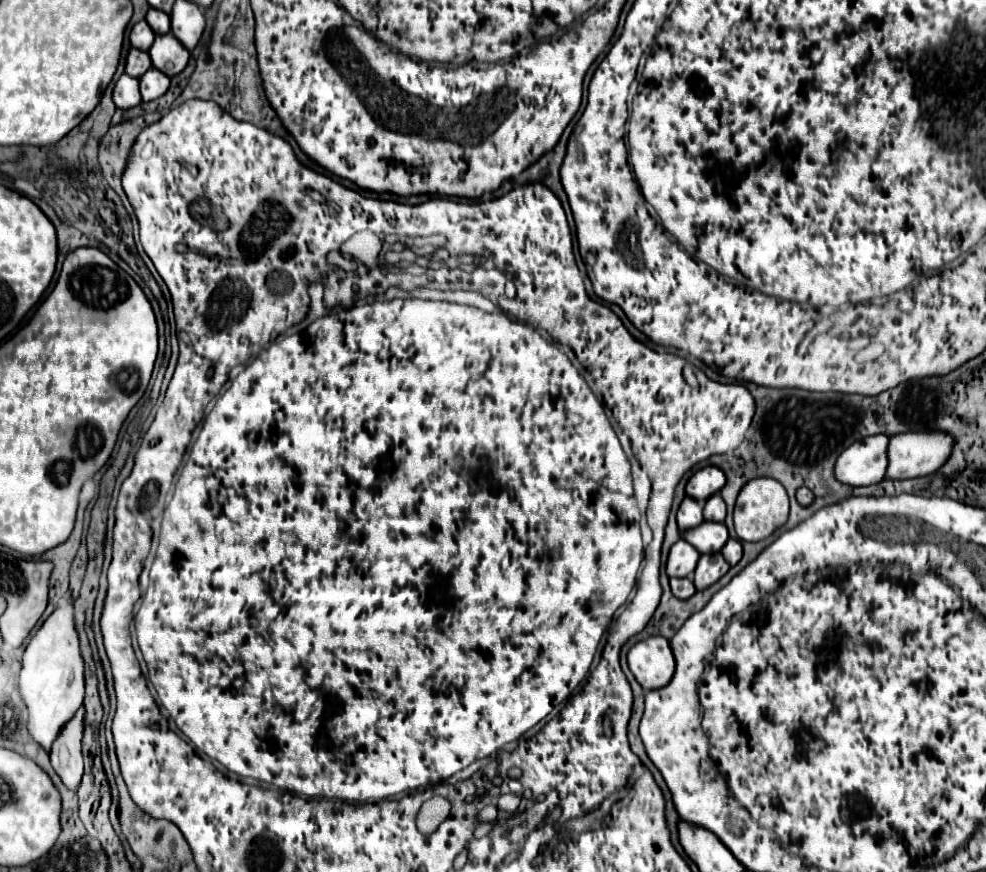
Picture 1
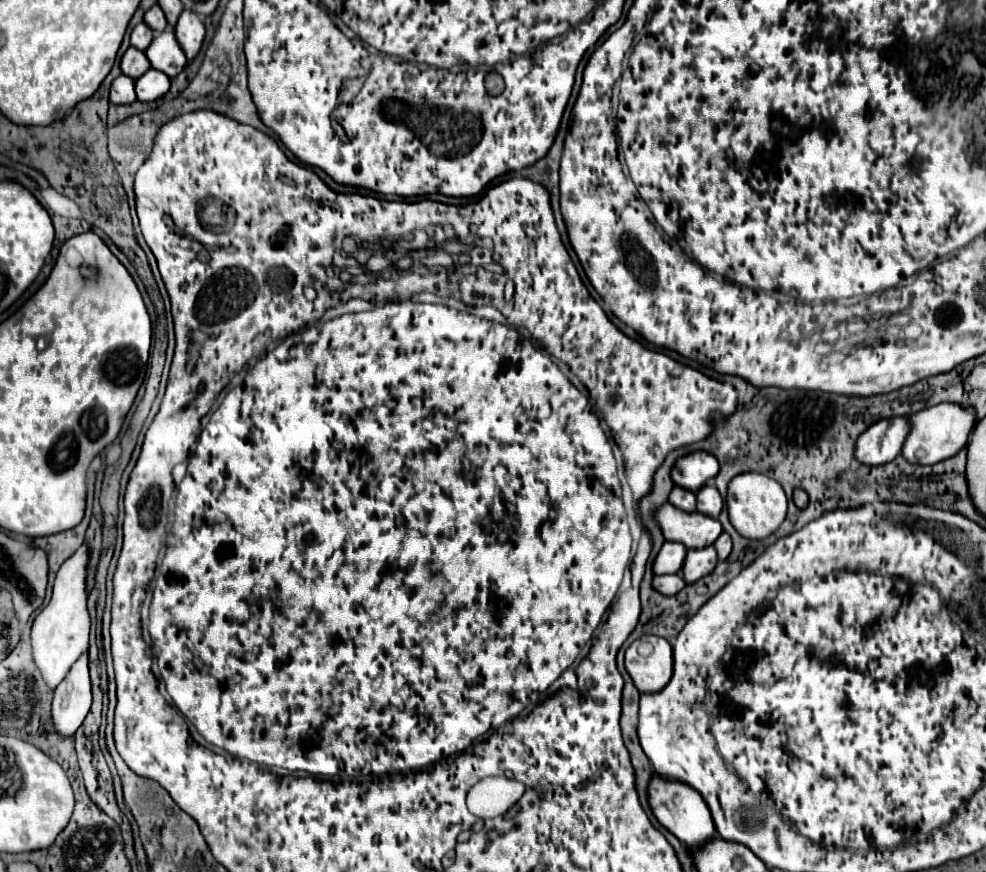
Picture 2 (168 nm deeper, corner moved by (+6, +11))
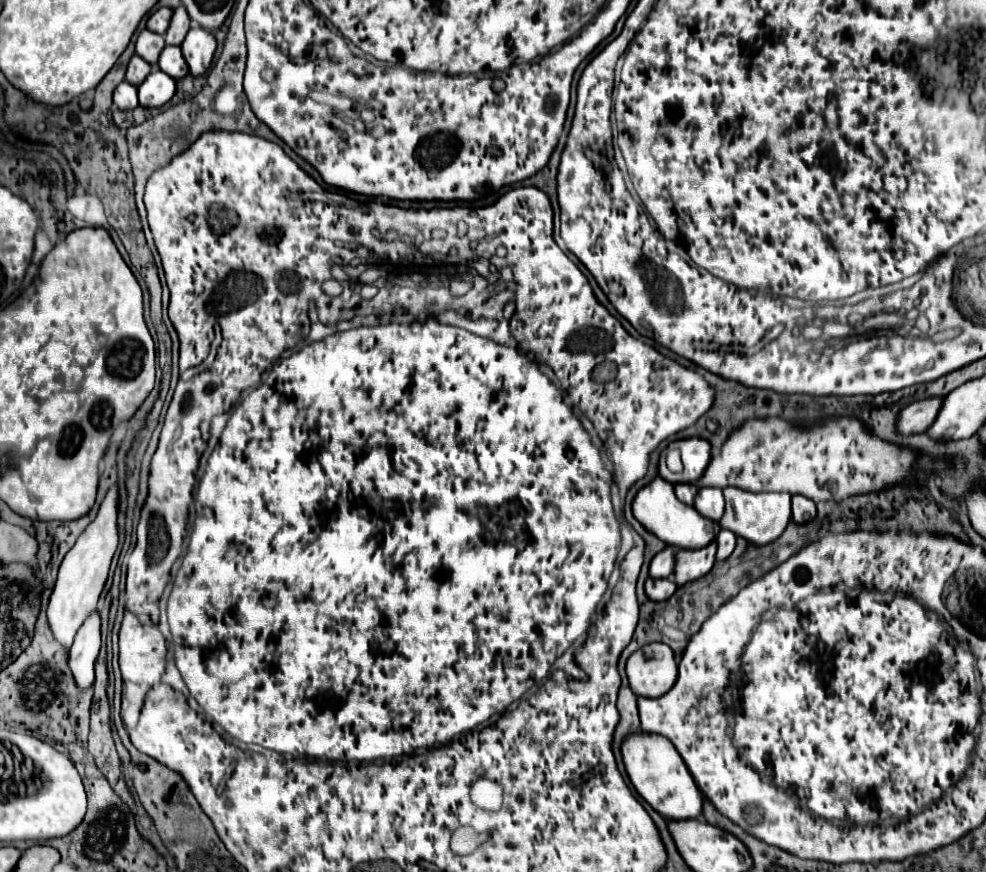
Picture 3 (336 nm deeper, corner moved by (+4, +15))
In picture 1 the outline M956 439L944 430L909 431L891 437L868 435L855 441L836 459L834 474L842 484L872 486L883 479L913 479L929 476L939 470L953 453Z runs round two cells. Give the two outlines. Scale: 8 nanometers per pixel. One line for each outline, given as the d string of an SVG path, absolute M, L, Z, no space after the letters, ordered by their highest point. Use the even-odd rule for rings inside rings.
M944 430L909 431L890 437L886 479L913 479L939 470L953 453L956 439Z
M886 434L868 435L855 441L836 459L834 474L842 484L872 486L886 479L888 446Z

